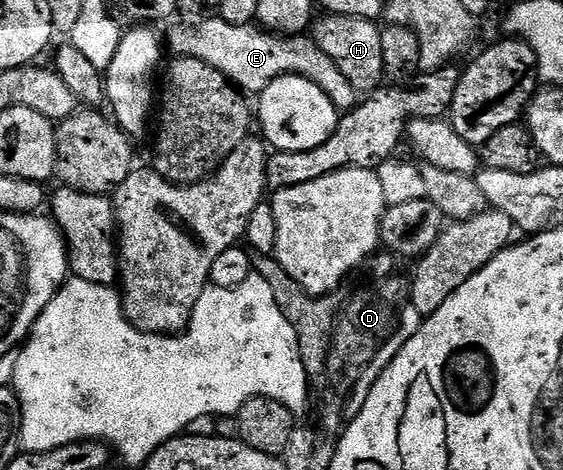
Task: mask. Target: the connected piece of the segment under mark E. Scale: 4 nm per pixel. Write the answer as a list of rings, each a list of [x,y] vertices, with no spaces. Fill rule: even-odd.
[[[208,16],[199,24],[176,24],[168,38],[166,34],[166,46],[173,50],[173,55],[197,58],[210,64],[210,68],[218,68],[218,72],[229,78],[233,86],[252,96],[260,95],[270,83],[282,76],[297,74],[318,84],[318,88],[330,96],[337,111],[347,112],[358,105],[358,91],[354,84],[342,76],[342,68],[322,52],[312,36],[273,34],[256,24],[230,24],[225,18]]]

